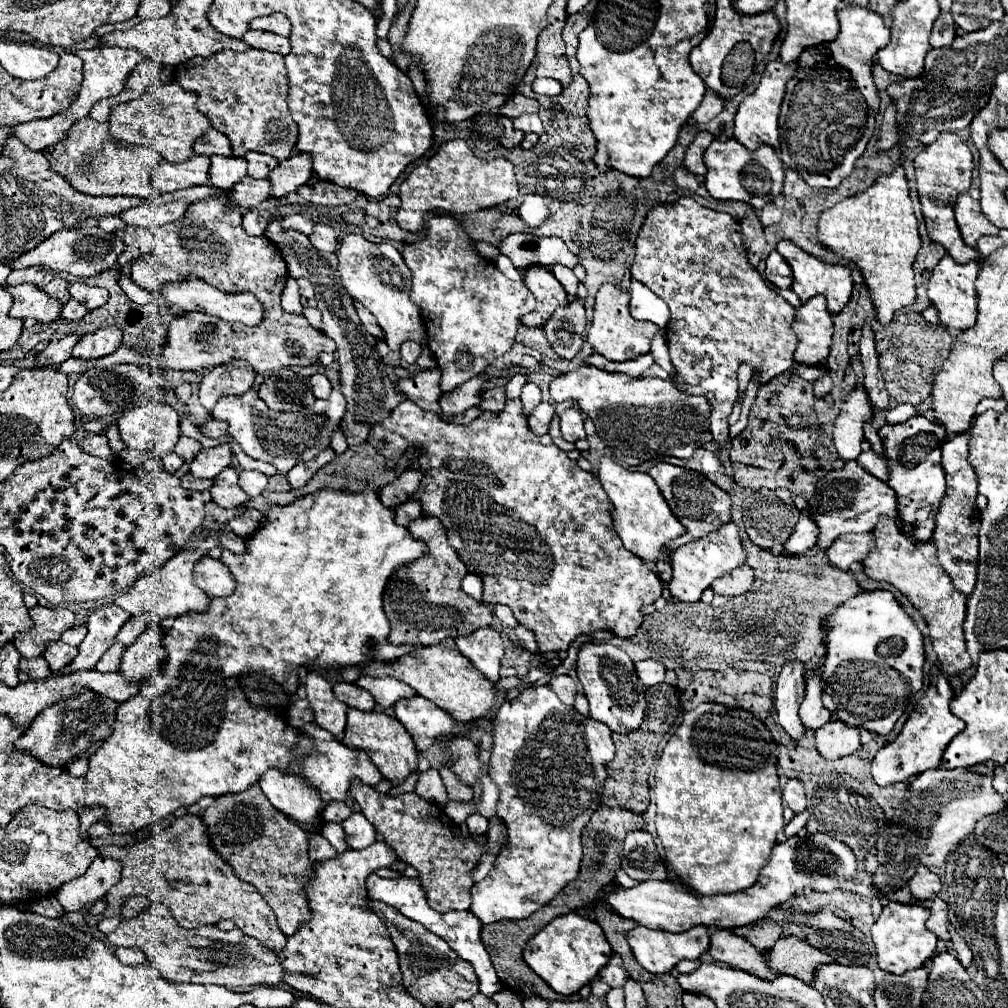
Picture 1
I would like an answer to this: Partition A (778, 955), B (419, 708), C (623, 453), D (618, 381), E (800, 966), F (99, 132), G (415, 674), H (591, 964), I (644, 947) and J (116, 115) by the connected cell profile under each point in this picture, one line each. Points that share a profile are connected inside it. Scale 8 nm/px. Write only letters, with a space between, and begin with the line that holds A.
A E
B
C D
F
G
H
I
J

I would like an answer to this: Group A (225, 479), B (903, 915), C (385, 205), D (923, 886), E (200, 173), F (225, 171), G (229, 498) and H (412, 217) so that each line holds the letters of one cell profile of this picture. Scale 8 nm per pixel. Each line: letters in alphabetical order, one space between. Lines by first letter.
A G
B
C
D
E
F
H

